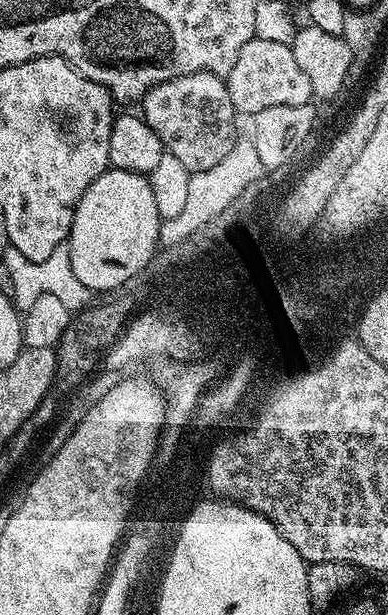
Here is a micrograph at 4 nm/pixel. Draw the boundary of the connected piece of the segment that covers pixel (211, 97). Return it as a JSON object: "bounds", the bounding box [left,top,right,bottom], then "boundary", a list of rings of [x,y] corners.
{"bounds":[140,70,239,174],"boundary":[[[203,70],[156,84],[142,97],[140,114],[148,128],[160,136],[163,151],[176,156],[176,160],[180,160],[191,174],[216,168],[216,164],[232,152],[234,139],[239,133],[234,123],[236,111],[225,81],[219,75]]]}

